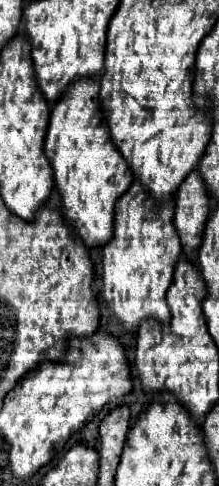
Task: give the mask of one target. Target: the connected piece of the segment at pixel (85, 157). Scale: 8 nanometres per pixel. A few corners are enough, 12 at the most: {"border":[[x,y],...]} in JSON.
{"border":[[97,77],[53,105],[45,153],[89,247],[113,237],[133,171]]}

